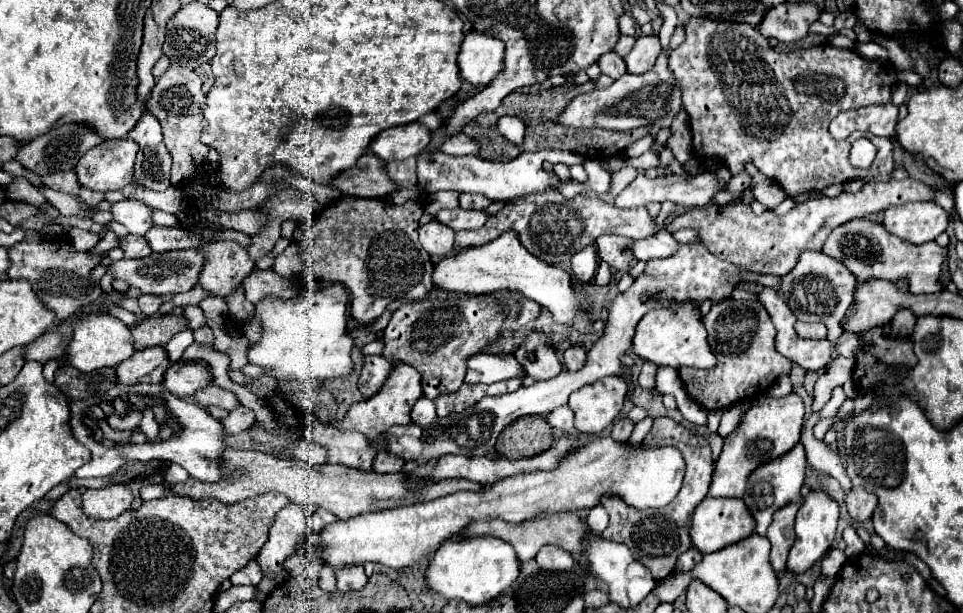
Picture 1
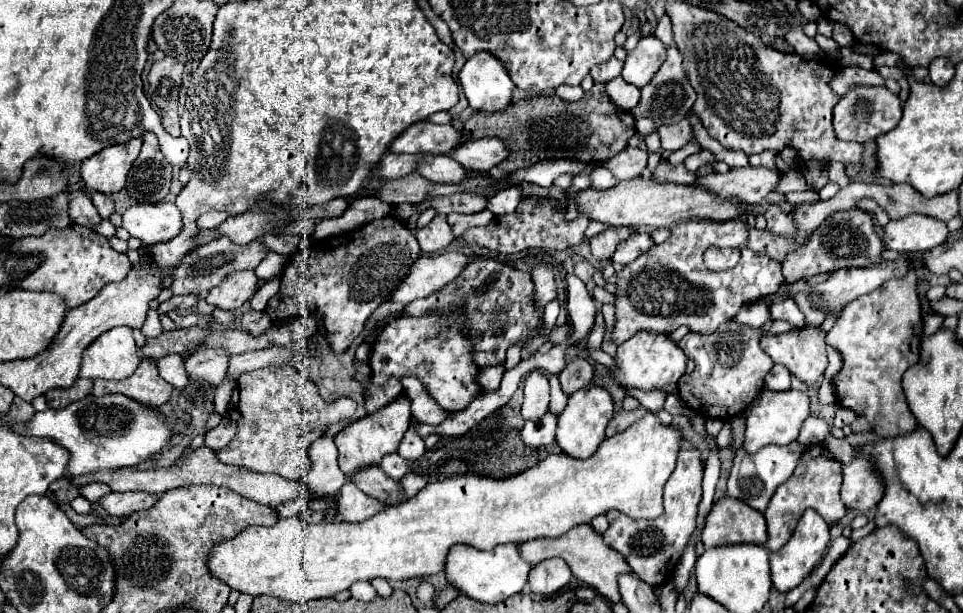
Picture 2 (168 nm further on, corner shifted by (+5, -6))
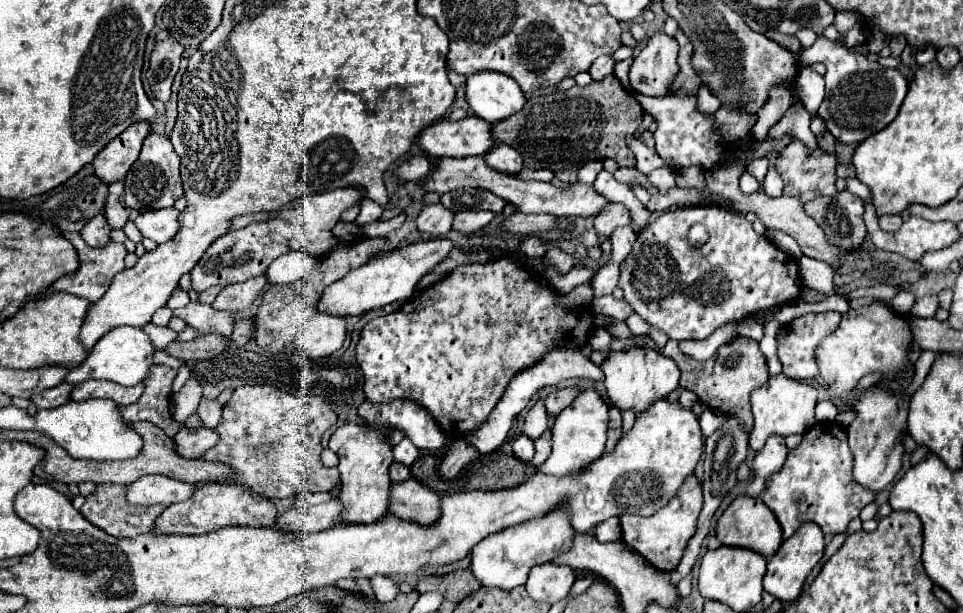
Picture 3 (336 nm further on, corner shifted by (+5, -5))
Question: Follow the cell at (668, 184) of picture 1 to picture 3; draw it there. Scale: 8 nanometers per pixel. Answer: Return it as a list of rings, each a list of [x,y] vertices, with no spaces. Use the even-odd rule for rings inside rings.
[[[799,140],[791,142],[787,148],[781,150],[781,156],[777,160],[777,172],[783,178],[785,196],[793,196],[799,202],[809,202],[813,198],[821,198],[821,196],[833,196],[837,194],[835,188],[835,166],[837,166],[837,158],[823,152],[821,148],[817,150],[807,150]]]

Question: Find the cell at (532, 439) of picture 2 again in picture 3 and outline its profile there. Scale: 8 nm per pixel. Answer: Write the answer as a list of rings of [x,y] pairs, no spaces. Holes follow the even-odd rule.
[[[519,434],[515,440],[513,440],[513,454],[521,460],[531,460],[533,454],[535,454],[535,448],[533,448],[533,440],[531,438],[525,438],[525,434]]]

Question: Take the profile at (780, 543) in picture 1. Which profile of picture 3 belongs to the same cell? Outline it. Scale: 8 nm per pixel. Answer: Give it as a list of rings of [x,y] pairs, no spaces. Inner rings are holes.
[[[817,422],[813,428],[809,428],[803,436],[803,442],[789,452],[785,466],[781,468],[779,474],[773,474],[769,478],[767,490],[763,492],[761,500],[769,510],[773,510],[777,522],[781,524],[783,538],[789,538],[803,522],[815,522],[821,526],[825,534],[841,534],[845,532],[847,524],[859,516],[859,512],[873,502],[875,492],[861,488],[851,480],[851,450],[847,446],[847,432],[837,426],[835,422]]]

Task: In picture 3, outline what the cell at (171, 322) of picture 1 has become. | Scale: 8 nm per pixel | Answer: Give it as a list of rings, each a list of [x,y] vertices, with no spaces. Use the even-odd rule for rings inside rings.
[[[207,334],[191,340],[191,344],[175,340],[165,352],[183,360],[183,362],[199,362],[199,360],[211,360],[219,356],[227,346],[227,338],[221,334]]]

